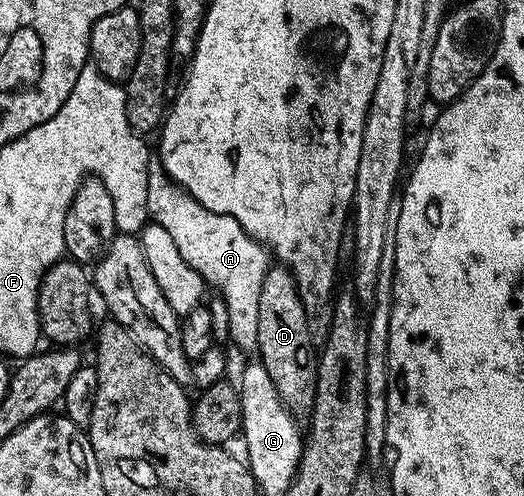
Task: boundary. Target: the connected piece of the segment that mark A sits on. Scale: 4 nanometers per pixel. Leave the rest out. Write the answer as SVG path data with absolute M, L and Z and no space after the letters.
M157 160L151 161L148 172L148 212L150 221L160 224L160 228L166 229L172 236L180 256L188 260L190 267L202 277L203 283L209 289L211 286L217 297L224 300L228 308L229 341L234 341L242 350L257 351L256 324L260 324L260 284L264 284L264 276L272 265L272 258L266 247L260 245L252 236L248 236L248 232L244 232L244 228L235 218L204 208L204 204L197 202L186 190L170 181L162 163Z

